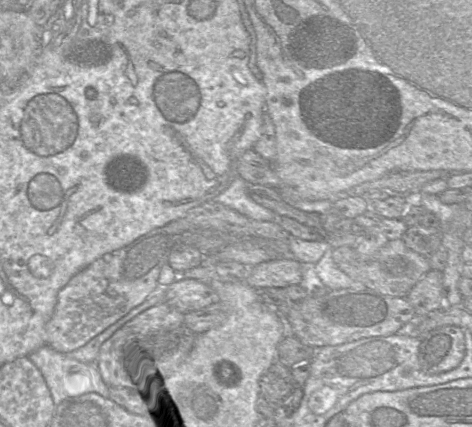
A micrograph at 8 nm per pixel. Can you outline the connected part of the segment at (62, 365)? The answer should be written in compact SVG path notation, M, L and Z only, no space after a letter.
M49 346L27 357L42 373L55 406L68 397L90 392L109 397L110 386L104 382L95 364L80 362Z

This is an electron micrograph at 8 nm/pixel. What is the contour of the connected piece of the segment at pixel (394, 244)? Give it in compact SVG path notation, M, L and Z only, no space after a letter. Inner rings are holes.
M401 239L389 240L369 261L362 260L350 246L333 248L332 258L338 268L355 282L378 293L399 298L406 298L414 285L431 270L427 257L408 248Z

